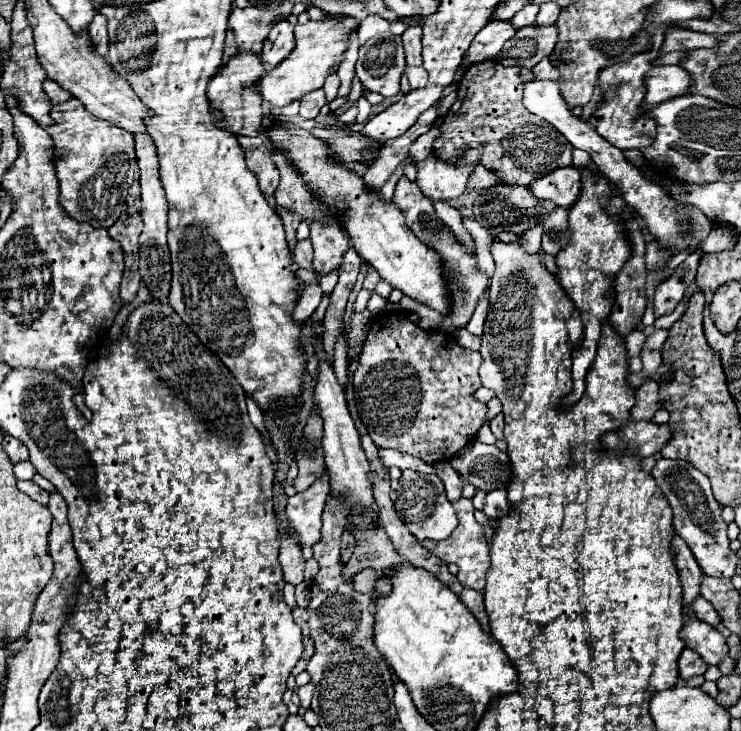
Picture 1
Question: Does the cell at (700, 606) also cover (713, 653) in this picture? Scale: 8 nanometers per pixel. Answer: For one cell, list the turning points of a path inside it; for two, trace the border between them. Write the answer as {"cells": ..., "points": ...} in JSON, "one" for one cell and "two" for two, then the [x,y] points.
{"cells":"two","points":[[696,619],[702,620],[703,622],[706,622],[707,624],[710,624],[711,626],[715,627]]}

